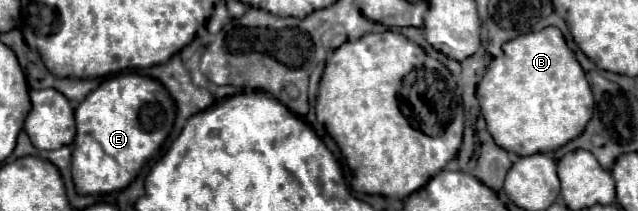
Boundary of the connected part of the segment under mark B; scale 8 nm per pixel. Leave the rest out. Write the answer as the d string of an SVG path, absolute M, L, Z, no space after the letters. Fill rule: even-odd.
M549 26L539 32L521 34L509 40L503 46L503 52L505 56L509 56L509 64L513 66L507 66L505 72L503 58L495 58L493 64L487 68L483 80L477 84L477 98L481 104L481 112L487 120L487 130L493 136L495 144L505 148L507 152L515 152L519 156L531 156L537 152L555 152L569 140L577 138L593 116L593 94L585 78L585 72L575 60L573 50L567 46L561 30Z

